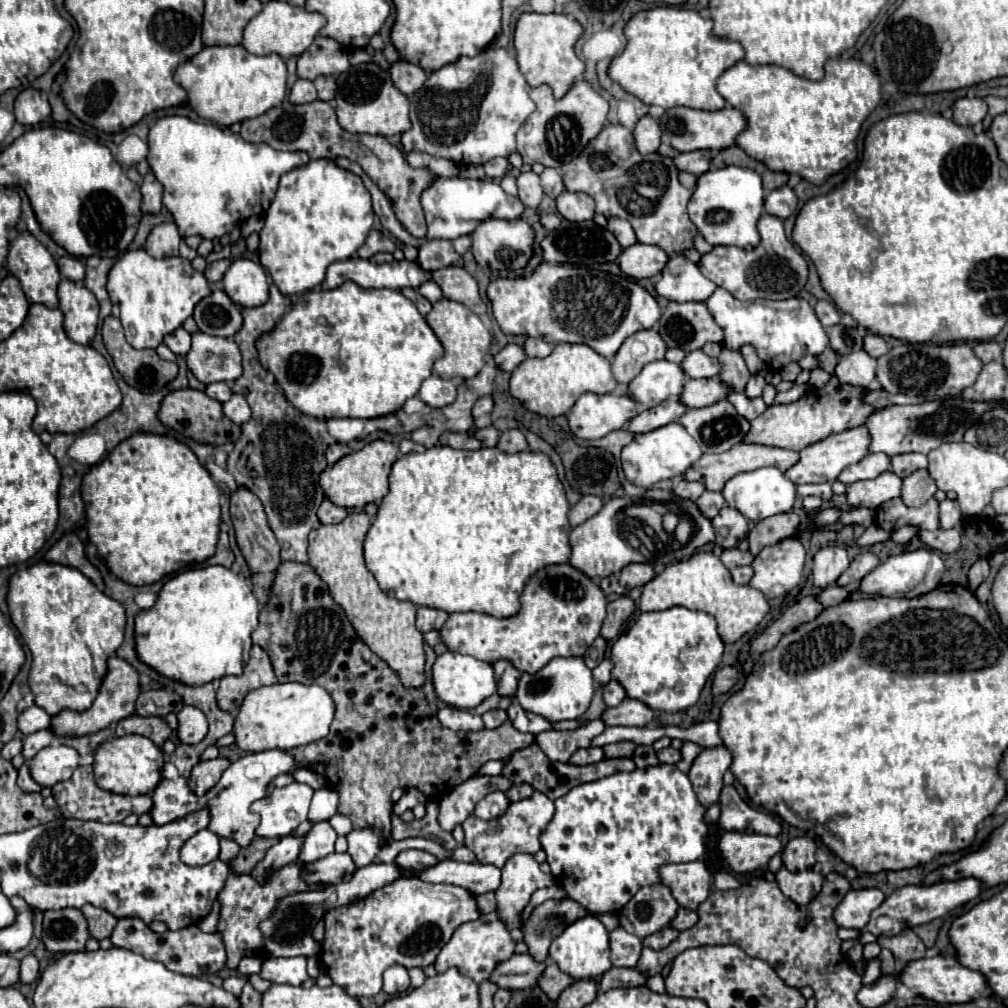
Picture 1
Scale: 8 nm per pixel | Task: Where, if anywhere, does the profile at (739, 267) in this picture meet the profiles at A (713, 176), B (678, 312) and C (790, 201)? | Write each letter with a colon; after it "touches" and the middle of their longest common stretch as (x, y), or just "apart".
A: touches (741, 247)
B: apart
C: touches (773, 214)

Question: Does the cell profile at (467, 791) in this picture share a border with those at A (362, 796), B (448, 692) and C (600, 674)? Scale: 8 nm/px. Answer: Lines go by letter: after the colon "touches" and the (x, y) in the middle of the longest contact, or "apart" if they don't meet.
A: touches (456, 786)
B: apart
C: apart

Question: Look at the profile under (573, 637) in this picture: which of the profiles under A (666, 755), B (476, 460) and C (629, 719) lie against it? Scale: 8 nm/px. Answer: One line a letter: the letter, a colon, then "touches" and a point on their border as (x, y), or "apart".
A: apart
B: touches (519, 596)
C: apart

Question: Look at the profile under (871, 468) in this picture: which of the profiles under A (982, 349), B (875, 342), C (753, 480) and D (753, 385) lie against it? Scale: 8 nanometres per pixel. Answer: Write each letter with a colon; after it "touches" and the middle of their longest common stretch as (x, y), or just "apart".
A: apart
B: apart
C: apart
D: apart

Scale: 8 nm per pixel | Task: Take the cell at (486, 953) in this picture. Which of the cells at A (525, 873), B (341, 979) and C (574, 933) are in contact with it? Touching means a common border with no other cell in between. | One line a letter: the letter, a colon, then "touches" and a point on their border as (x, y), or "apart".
A: touches (502, 921)
B: touches (452, 934)
C: apart

